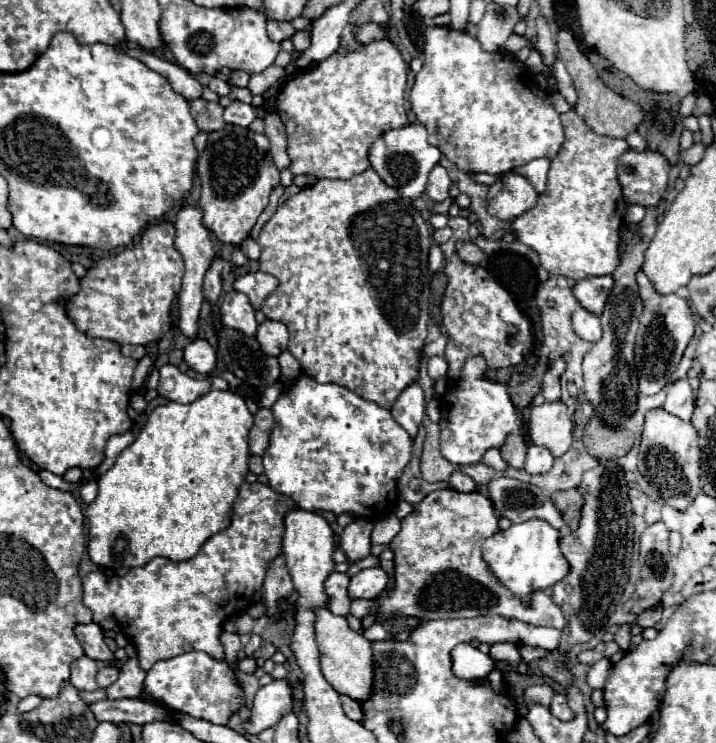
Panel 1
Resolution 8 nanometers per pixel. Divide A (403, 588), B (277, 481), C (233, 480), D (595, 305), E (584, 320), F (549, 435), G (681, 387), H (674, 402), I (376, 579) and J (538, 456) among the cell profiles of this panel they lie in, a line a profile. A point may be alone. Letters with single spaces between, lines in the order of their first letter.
A
B
C
D
E
F
G H
I
J

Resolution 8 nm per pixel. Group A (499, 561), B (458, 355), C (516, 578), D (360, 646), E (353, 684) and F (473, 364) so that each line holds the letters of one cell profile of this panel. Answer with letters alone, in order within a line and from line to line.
A C
B
D E
F

